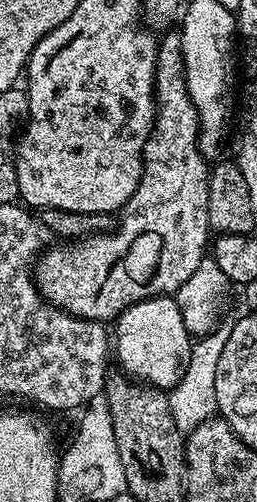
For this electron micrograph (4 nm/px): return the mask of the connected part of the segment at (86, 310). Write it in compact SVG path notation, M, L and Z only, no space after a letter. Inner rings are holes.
M169 30L160 37L152 86L155 93L155 115L152 135L145 141L143 149L141 184L121 205L116 217L117 229L114 232L90 234L72 242L61 242L58 243L61 244L58 248L46 247L40 253L42 256L37 264L37 272L35 268L37 291L43 299L81 320L113 322L135 303L153 296L172 297L207 256L207 249L211 244L211 229L207 218L210 165L199 150L197 139L201 127L185 81L180 31Z

